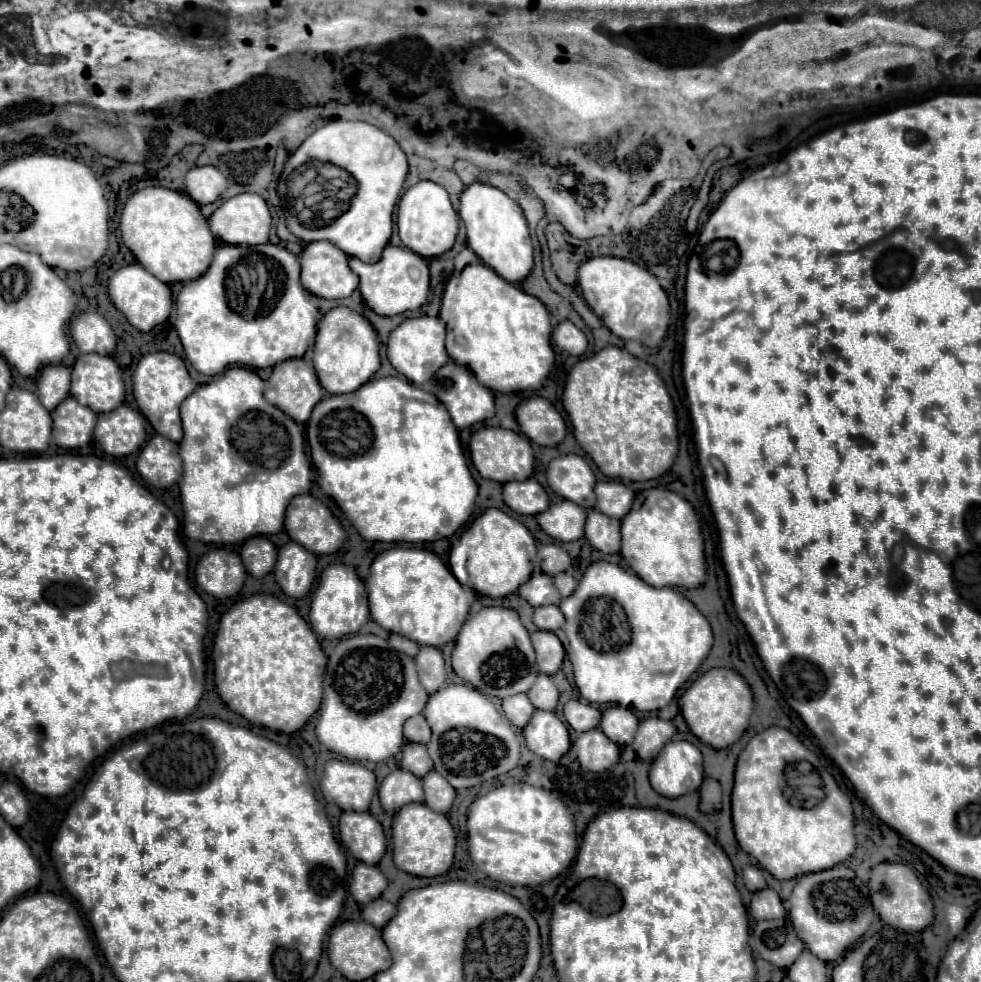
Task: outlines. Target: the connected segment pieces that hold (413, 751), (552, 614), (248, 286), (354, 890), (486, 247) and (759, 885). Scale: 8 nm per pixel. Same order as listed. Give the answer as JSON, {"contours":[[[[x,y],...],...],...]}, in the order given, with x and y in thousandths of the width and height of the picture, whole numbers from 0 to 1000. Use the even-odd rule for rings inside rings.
{"contours":[[[[413,757],[413,759],[409,761],[409,765],[411,765],[409,781],[415,783],[415,785],[419,785],[421,789],[431,791],[431,789],[435,789],[435,787],[441,783],[441,777],[439,777],[439,771],[437,771],[433,759]]],[[[554,616],[554,618],[545,618],[543,634],[547,636],[547,641],[566,643],[566,641],[574,638],[576,630],[574,630],[574,624],[570,622],[568,616]]],[[[268,247],[268,252],[231,252],[231,249],[223,249],[219,256],[219,262],[213,270],[213,274],[199,286],[193,286],[187,290],[187,294],[180,300],[178,307],[178,335],[182,339],[182,345],[187,349],[189,362],[193,366],[193,370],[207,382],[223,382],[227,380],[233,372],[246,372],[246,374],[254,374],[254,376],[268,376],[268,374],[278,374],[286,368],[299,366],[299,364],[309,364],[317,345],[323,339],[323,327],[325,327],[325,315],[317,309],[315,298],[309,294],[307,286],[305,286],[305,264],[293,256],[286,249],[278,249],[278,247]]],[[[372,879],[362,881],[356,909],[364,920],[378,920],[380,915],[388,913],[392,903],[394,903],[394,893],[386,887],[386,883],[378,883]]],[[[482,186],[470,197],[468,221],[476,233],[478,254],[519,288],[533,286],[543,274],[543,249],[531,211],[511,192],[496,186]]],[[[759,883],[757,885],[757,899],[764,907],[776,907],[780,901],[780,893],[774,883]]]]}

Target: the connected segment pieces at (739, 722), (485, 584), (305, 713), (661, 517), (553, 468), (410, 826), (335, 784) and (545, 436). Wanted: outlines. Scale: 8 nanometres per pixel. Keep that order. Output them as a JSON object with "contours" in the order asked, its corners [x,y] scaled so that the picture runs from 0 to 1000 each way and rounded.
{"contours":[[[[725,681],[717,685],[692,712],[694,726],[708,751],[717,757],[739,763],[755,753],[759,746],[766,726],[768,726],[768,708],[759,691],[747,681]]],[[[496,518],[480,532],[474,543],[461,553],[458,577],[470,596],[477,596],[490,606],[503,610],[521,606],[533,596],[543,581],[540,565],[545,563],[546,550],[537,537],[513,522],[511,518]]],[[[264,604],[242,612],[223,630],[217,657],[219,700],[233,722],[254,736],[301,746],[326,721],[333,669],[301,618]]],[[[664,498],[651,518],[643,518],[633,531],[633,565],[641,577],[666,598],[706,600],[719,592],[719,567],[713,529],[700,508],[680,498]]],[[[590,463],[568,465],[558,476],[560,496],[574,508],[580,508],[596,518],[607,516],[607,490],[602,474]]],[[[417,818],[401,834],[401,879],[425,893],[445,893],[458,887],[464,869],[464,848],[452,828],[439,826],[433,818]]],[[[339,773],[331,779],[327,808],[350,826],[374,826],[382,803],[384,797],[380,785],[366,777]]],[[[554,404],[535,406],[525,419],[529,437],[547,453],[566,455],[576,445],[576,429]]]]}

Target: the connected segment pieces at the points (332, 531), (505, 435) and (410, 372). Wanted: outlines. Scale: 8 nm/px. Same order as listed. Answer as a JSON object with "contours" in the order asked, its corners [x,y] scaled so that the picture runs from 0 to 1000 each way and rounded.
{"contours":[[[[303,504],[293,516],[291,539],[299,551],[321,565],[344,563],[352,551],[352,541],[337,518],[319,504]]],[[[490,435],[488,439],[482,441],[478,457],[480,457],[480,469],[492,488],[519,492],[519,490],[539,488],[543,482],[543,471],[545,471],[543,457],[539,447],[531,441],[517,439],[513,435]]],[[[423,323],[413,325],[407,333],[403,333],[394,347],[394,364],[399,372],[413,382],[423,392],[429,392],[439,386],[439,382],[452,374],[452,370],[458,368],[458,362],[454,357],[454,329],[448,327],[448,323]]]]}

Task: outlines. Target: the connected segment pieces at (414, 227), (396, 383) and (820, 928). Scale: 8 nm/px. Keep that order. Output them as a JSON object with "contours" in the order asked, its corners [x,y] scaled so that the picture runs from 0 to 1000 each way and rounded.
{"contours":[[[[427,184],[425,188],[417,190],[413,199],[409,201],[407,215],[405,215],[405,235],[409,241],[409,247],[423,256],[429,262],[445,262],[454,256],[458,256],[464,247],[468,233],[468,221],[462,213],[456,195],[441,186],[441,184]]],[[[407,384],[380,386],[360,400],[327,406],[313,431],[313,449],[329,502],[344,510],[374,551],[445,551],[462,545],[482,522],[486,492],[476,476],[466,435],[456,416],[439,400]]],[[[861,881],[814,893],[804,920],[804,936],[810,950],[837,979],[851,979],[857,975],[861,966],[886,946],[892,932],[886,915],[886,903]]]]}

